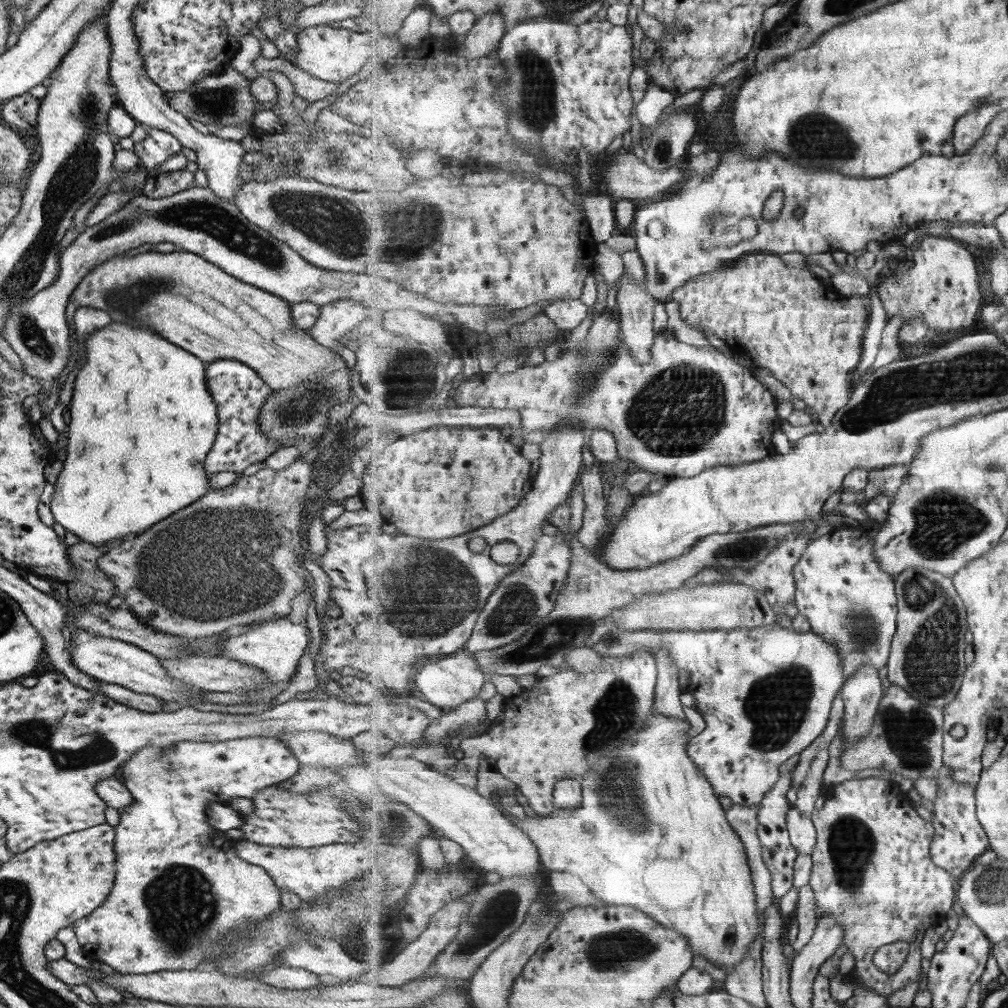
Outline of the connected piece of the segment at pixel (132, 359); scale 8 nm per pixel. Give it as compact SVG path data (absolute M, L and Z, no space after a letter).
M109 321L107 326L98 328L89 333L83 340L85 348L85 364L75 376L73 384L73 396L69 406L69 424L66 425L63 441L66 457L62 462L61 472L57 474L53 483L53 493L49 498L50 511L54 522L60 524L65 531L69 531L80 538L79 542L89 544L105 544L114 538L124 539L141 534L145 529L156 522L167 518L170 514L181 510L184 506L192 504L201 498L211 487L209 474L204 471L203 461L207 451L213 444L217 432L216 406L207 391L205 383L205 369L197 358L193 358L189 352L181 350L179 346L173 346L171 342L165 342L153 334L147 326L129 326L121 322Z

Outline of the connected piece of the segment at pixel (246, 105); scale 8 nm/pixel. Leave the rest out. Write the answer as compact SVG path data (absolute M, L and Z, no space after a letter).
M231 65L217 68L211 75L201 78L193 86L180 91L165 91L162 93L164 100L178 113L181 113L188 120L197 120L201 124L214 124L220 129L222 126L244 126L254 131L251 118L254 118L257 101L249 93L249 85L252 81L252 74L243 76Z

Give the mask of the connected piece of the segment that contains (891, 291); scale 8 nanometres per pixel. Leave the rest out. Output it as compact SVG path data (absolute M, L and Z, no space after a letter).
M934 235L916 242L913 248L914 265L907 270L885 270L875 286L887 319L923 319L930 335L971 326L983 307L983 290L973 252L961 240Z

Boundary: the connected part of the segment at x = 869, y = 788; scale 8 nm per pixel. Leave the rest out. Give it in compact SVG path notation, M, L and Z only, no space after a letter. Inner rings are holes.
M883 777L847 779L837 784L822 809L815 809L811 815L816 823L818 840L811 855L814 868L810 886L814 891L817 923L819 915L830 915L844 926L843 946L854 959L853 971L857 979L871 990L891 996L897 990L917 982L921 976L922 942L927 930L945 922L945 915L955 904L955 878L947 870L933 862L931 846L935 826L923 818L913 805L909 794L903 794L893 781ZM905 941L910 944L906 964L899 974L887 975L874 962L877 951L885 945Z

